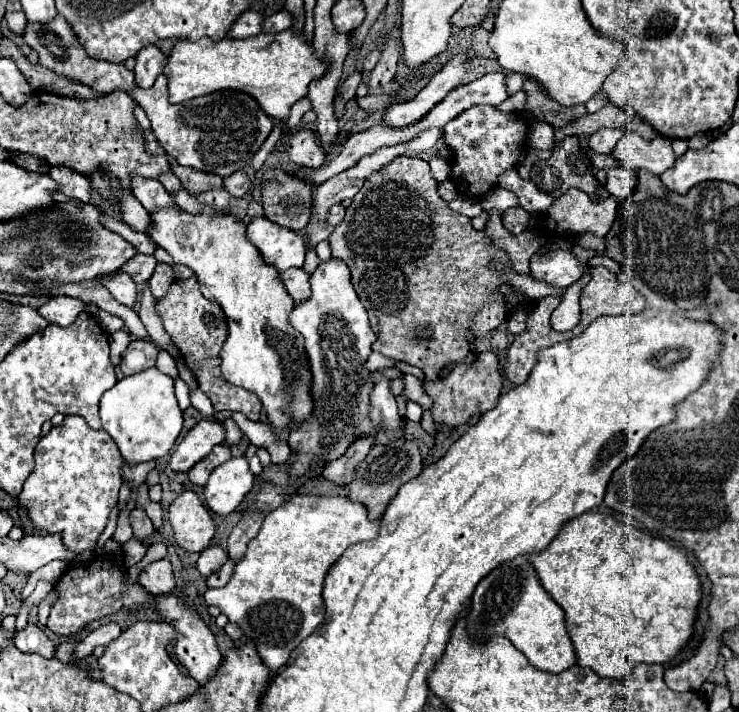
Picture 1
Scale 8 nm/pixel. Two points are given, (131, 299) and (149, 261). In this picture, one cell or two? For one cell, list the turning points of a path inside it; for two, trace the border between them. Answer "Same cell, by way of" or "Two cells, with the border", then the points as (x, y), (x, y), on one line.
Two cells, with the border (103, 284), (107, 280), (113, 279), (115, 276), (121, 274), (128, 274), (132, 278), (132, 281), (134, 281), (134, 283), (137, 284)

